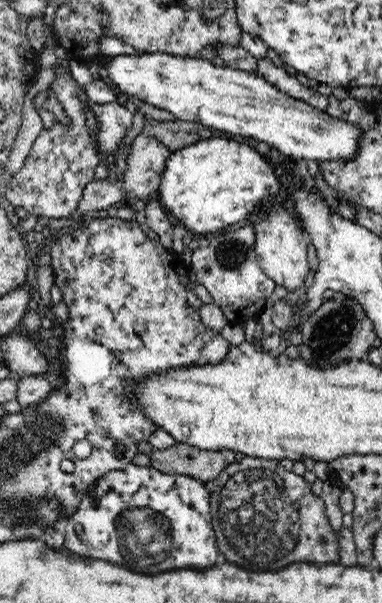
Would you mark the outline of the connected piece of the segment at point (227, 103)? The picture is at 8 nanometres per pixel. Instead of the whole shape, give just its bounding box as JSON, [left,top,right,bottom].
[105,52,362,164]

